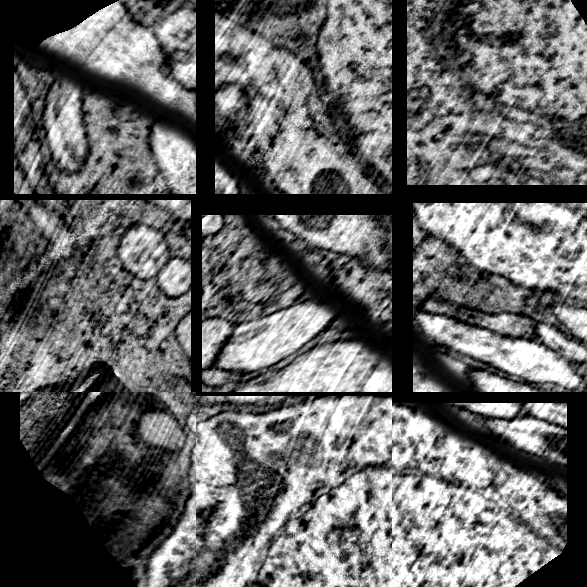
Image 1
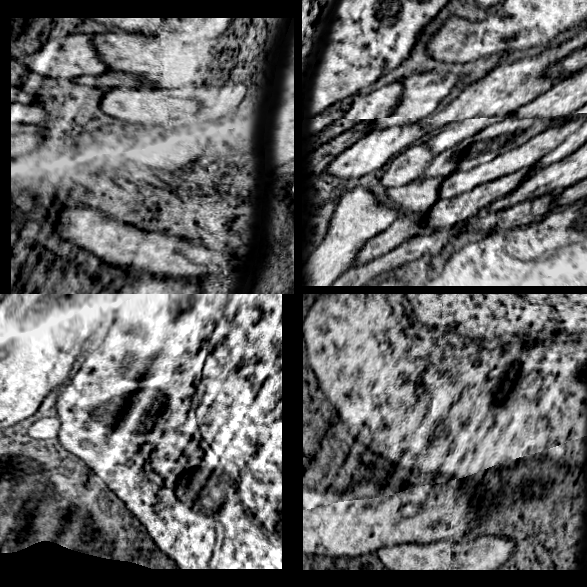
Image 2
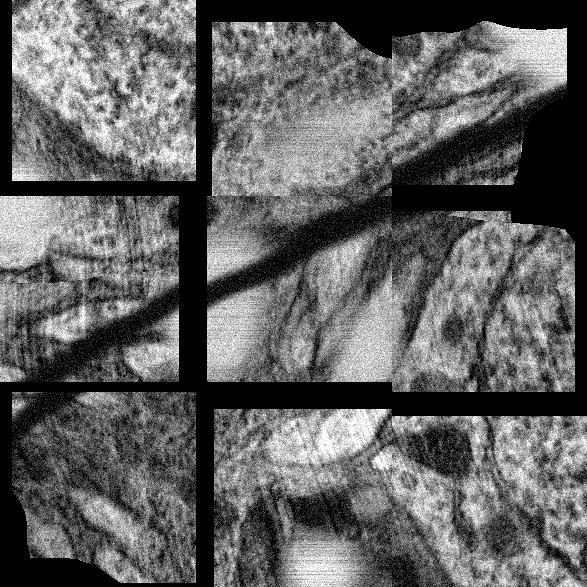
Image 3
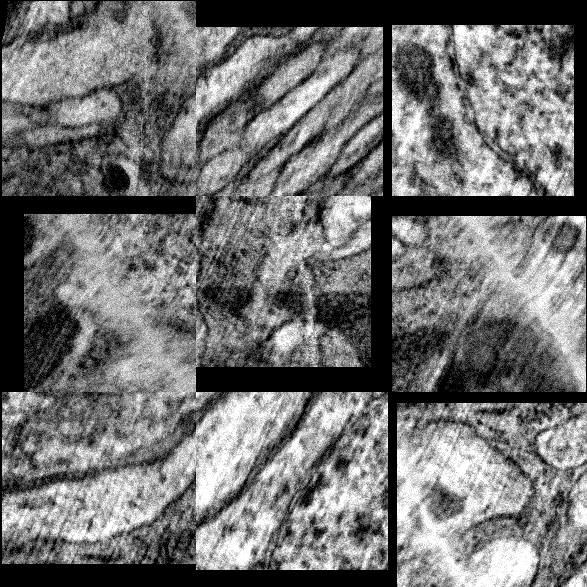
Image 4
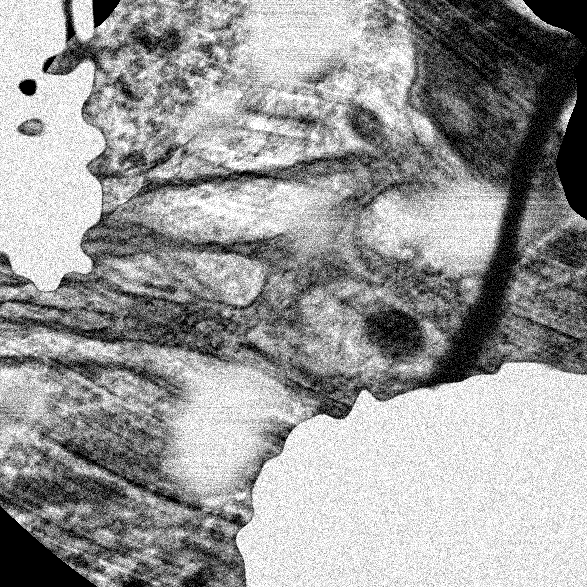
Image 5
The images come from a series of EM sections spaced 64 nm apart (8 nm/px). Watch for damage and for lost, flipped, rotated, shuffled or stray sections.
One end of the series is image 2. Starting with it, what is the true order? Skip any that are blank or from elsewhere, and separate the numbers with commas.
2, 3, 1, 5, 4

